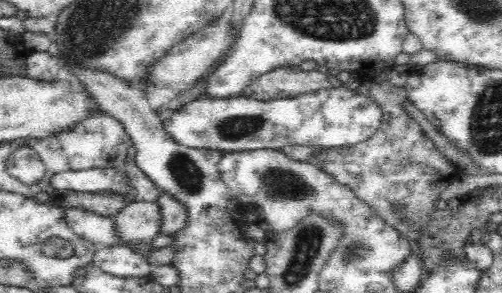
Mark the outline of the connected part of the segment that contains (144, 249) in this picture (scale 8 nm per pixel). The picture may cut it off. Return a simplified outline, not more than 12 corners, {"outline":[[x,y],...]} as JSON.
{"outline":[[67,209],[65,221],[77,237],[97,247],[127,246],[147,262],[151,240],[125,240],[115,215]]}

